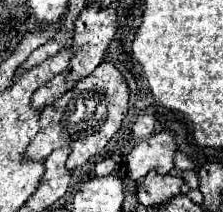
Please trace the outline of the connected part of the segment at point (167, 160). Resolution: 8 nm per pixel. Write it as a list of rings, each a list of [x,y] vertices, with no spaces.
[[[161,131],[161,133],[153,133],[149,135],[149,139],[141,141],[129,155],[127,155],[127,169],[129,169],[129,175],[133,181],[139,181],[143,179],[151,169],[159,171],[159,173],[169,173],[175,163],[173,163],[173,157],[175,157],[175,151],[177,151],[177,141],[175,141],[175,135],[171,131]]]

